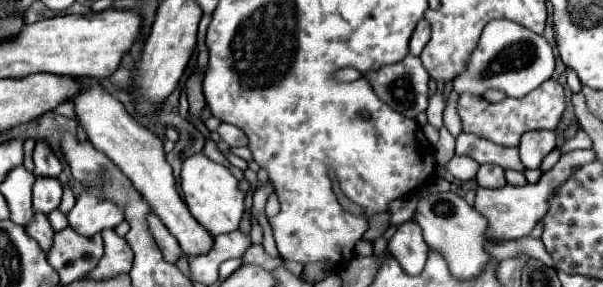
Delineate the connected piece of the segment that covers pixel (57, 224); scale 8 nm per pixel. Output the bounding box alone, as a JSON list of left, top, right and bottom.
[49,208,69,230]

